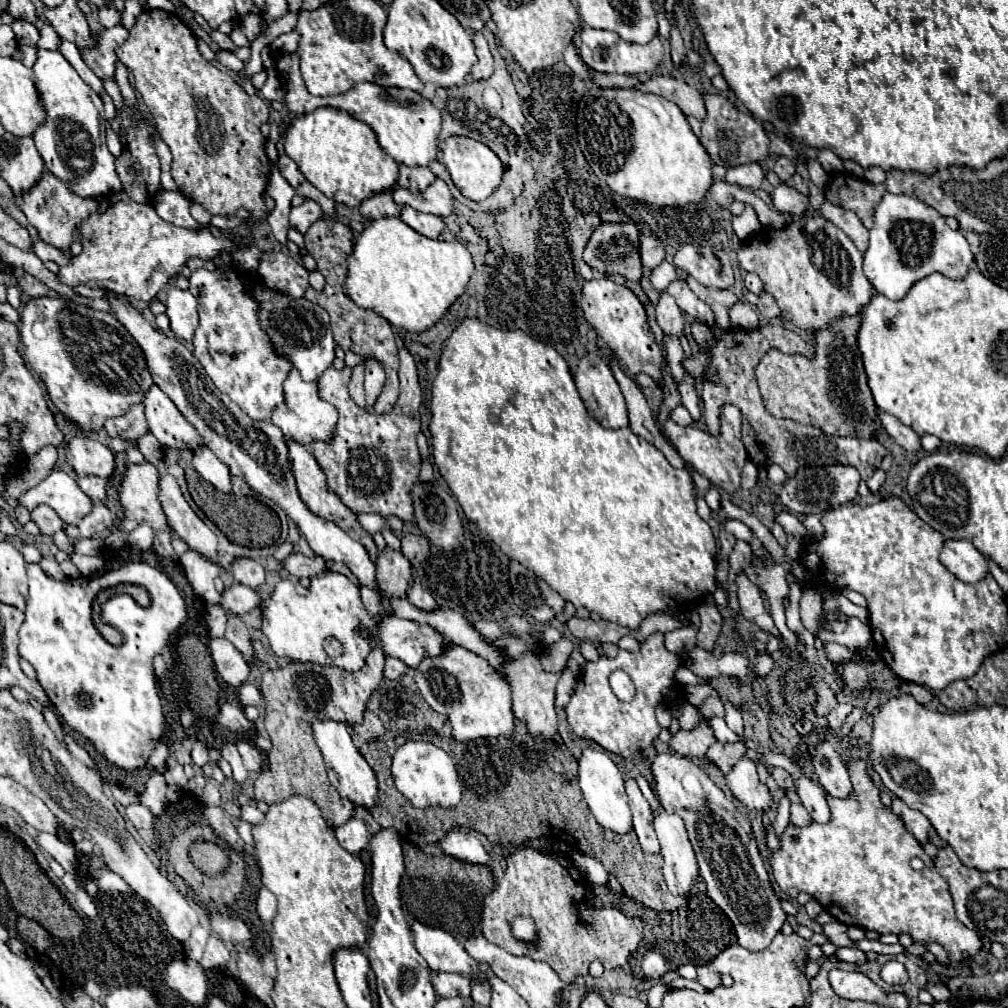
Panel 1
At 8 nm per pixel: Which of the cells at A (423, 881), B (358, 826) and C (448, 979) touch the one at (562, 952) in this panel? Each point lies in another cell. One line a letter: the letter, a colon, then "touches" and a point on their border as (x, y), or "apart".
A: touches (483, 906)
B: apart
C: apart

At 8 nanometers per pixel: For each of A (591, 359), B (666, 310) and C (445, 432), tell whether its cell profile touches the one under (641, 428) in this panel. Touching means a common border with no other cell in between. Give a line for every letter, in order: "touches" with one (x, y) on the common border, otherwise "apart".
A: touches (620, 391)
B: apart
C: touches (655, 448)

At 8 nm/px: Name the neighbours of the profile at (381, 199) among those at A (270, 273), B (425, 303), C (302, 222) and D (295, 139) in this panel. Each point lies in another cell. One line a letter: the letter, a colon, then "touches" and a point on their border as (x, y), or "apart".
A: apart
B: touches (383, 216)
C: apart
D: touches (374, 194)

